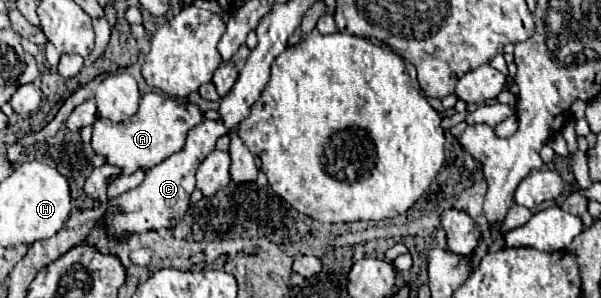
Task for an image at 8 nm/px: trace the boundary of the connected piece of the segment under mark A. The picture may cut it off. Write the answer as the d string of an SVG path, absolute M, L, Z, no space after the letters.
M146 93L140 99L140 109L136 115L128 117L126 121L114 123L110 119L98 117L94 121L92 133L92 149L108 159L110 165L122 167L124 175L134 173L136 169L150 169L170 155L178 153L184 147L186 135L192 127L202 123L202 111L194 103L180 103L174 97Z

